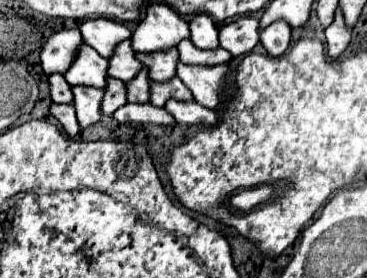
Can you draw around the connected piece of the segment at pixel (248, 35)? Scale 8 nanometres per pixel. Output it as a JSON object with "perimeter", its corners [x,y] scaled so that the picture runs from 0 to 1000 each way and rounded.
{"perimeter":[[[651,61],[597,104],[597,169],[635,205],[678,191],[706,147],[706,76],[695,61]]]}

